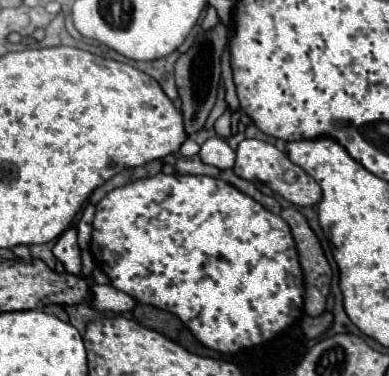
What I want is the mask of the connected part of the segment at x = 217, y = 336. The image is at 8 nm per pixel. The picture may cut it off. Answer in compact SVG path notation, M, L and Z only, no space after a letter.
M158 173L154 177L138 179L138 181L132 181L128 185L112 189L96 205L90 253L96 259L96 263L100 263L100 269L110 277L110 281L116 289L132 295L138 303L154 305L158 309L166 309L166 311L178 315L200 343L204 343L210 349L216 349L220 353L238 353L240 349L262 345L264 341L270 341L276 333L284 331L286 327L290 327L294 323L294 317L290 317L290 315L302 315L304 281L300 275L300 263L296 259L296 245L292 243L292 233L288 231L288 225L284 223L284 219L280 215L270 213L258 201L254 201L252 197L244 195L234 185L230 185L218 177Z

